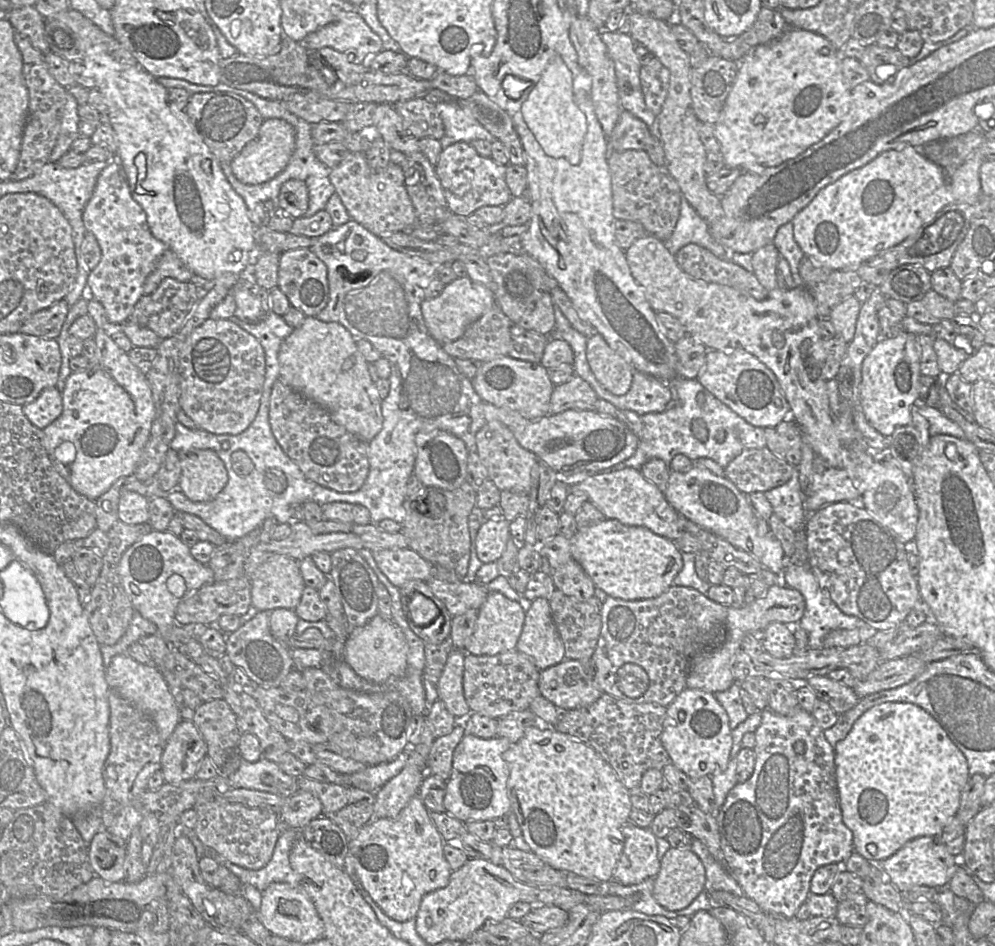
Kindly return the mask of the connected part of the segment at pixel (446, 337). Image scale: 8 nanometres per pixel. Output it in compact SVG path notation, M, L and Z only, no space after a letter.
M469 276L458 277L446 284L442 293L435 298L424 299L421 304L426 327L441 345L460 338L468 326L496 305L494 293Z

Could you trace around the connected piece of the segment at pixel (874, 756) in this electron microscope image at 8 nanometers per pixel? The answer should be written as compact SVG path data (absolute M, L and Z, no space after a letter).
M886 702L864 712L854 723L847 737L835 747L835 771L844 824L852 831L854 851L868 861L881 864L909 841L922 836L940 836L946 825L956 816L961 796L970 778L967 759L941 725L921 707L904 702Z

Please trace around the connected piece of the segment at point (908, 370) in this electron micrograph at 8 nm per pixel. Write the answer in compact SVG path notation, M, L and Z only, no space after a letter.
M907 331L895 337L881 337L862 362L860 383L860 405L868 423L881 435L889 438L897 427L911 422L911 407L919 398L919 345L917 334Z

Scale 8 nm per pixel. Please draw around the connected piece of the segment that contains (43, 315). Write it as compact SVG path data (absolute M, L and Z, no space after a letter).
M66 300L54 303L49 308L33 314L20 328L19 333L44 339L56 339L69 312Z

